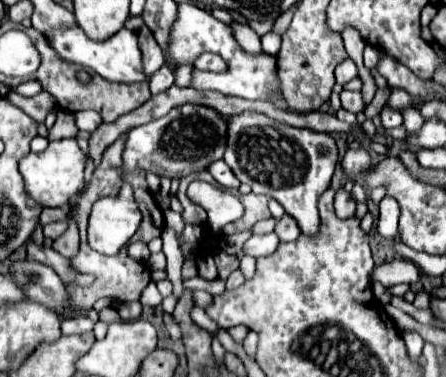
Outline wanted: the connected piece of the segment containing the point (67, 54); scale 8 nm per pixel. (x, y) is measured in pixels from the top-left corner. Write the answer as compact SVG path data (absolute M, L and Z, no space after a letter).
M74 22L70 26L58 26L48 34L50 46L56 50L56 54L70 64L78 64L82 68L94 70L102 78L110 82L144 82L146 76L142 74L142 60L140 60L140 48L136 44L136 34L128 32L128 28L122 28L108 40L90 40L84 30Z

